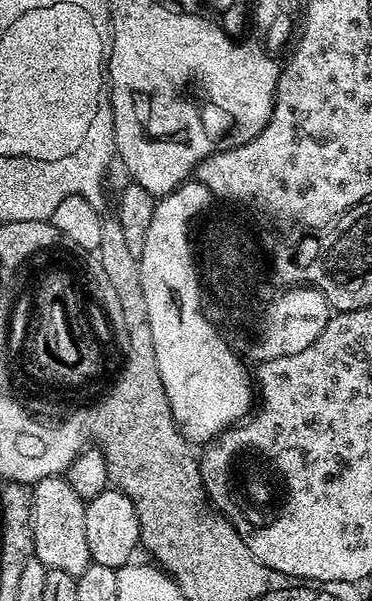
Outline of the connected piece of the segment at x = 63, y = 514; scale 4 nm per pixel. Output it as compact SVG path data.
M53 475L33 484L30 505L31 533L34 534L33 558L39 559L47 569L79 576L92 562L88 553L88 536L84 529L87 500L78 496L62 475Z

